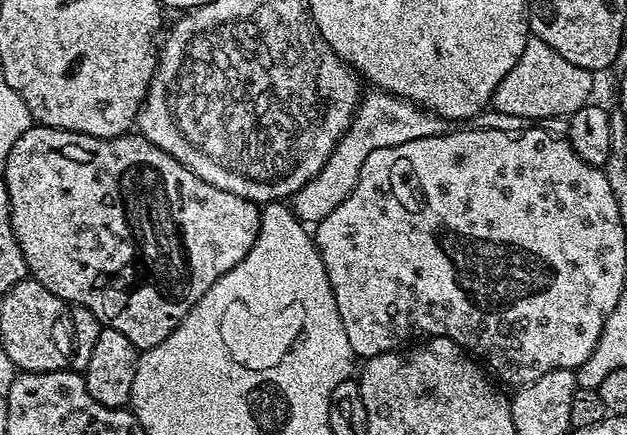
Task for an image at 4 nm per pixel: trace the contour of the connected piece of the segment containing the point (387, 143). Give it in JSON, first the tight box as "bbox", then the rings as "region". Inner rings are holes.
{"bbox":[331,88,447,166],"region":[[[377,88],[369,92],[371,94],[361,95],[354,119],[350,121],[346,135],[336,144],[331,158],[354,158],[354,166],[358,166],[358,162],[364,164],[376,148],[392,148],[396,144],[408,144],[408,140],[447,133],[446,119],[438,117],[433,110],[424,110],[409,98],[398,98]]]}

